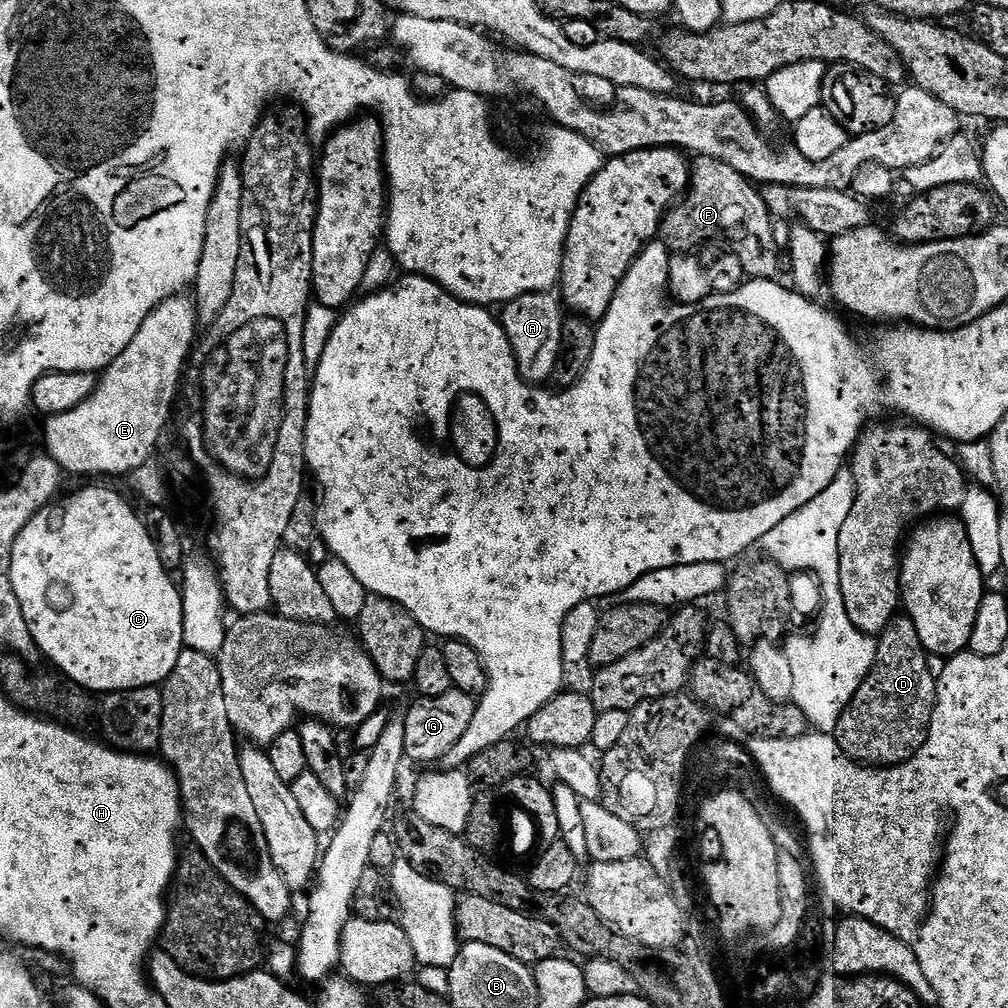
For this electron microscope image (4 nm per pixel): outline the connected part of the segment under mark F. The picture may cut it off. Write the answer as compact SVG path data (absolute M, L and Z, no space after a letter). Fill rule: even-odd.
M696 156L690 164L686 195L664 213L658 239L668 247L669 253L688 254L707 240L726 242L728 226L732 232L738 232L740 228L746 230L766 220L774 220L774 217L764 202L761 189L753 181L718 158Z

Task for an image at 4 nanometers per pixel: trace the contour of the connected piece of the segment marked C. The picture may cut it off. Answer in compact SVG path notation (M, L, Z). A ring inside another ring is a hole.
M84 488L81 492L66 497L65 500L60 498L48 503L30 518L30 522L26 523L16 540L11 543L10 551L12 553L10 578L14 586L14 594L18 594L18 606L22 606L26 626L30 626L30 634L34 638L39 655L45 656L53 664L51 665L53 669L59 670L67 679L75 684L81 684L93 694L129 692L135 688L163 685L177 665L180 652L185 649L182 634L182 598L177 581L164 571L162 562L158 558L158 550L150 538L148 525L142 519L141 513L139 516L114 489Z

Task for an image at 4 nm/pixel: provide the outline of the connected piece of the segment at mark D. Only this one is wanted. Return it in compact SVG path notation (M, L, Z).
M896 615L879 633L876 661L842 710L834 733L838 746L850 759L874 768L892 768L922 750L936 705L937 677L932 675L928 658L908 615Z

